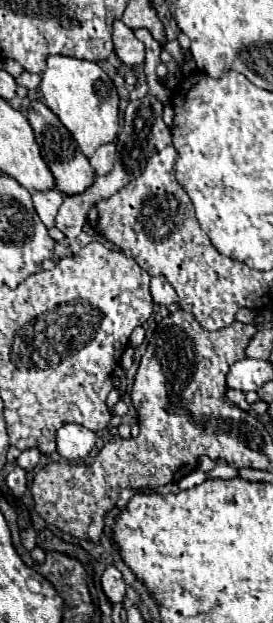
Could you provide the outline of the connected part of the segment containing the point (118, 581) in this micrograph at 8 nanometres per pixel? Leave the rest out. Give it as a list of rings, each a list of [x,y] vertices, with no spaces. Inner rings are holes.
[[[107,566],[105,568],[103,578],[101,578],[101,584],[103,584],[103,590],[105,590],[107,598],[113,604],[123,602],[123,598],[125,598],[125,582],[123,582],[121,572],[115,566]]]

